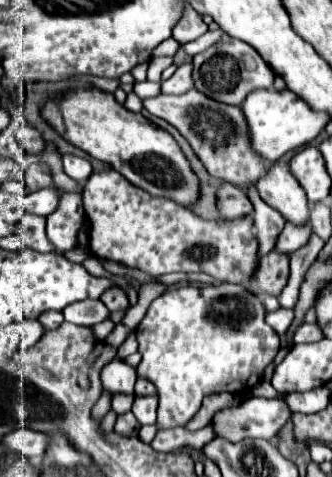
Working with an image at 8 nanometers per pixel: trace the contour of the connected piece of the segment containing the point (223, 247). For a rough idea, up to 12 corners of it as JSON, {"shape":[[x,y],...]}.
{"shape":[[115,170],[83,190],[91,254],[245,284],[253,216],[217,222]]}

